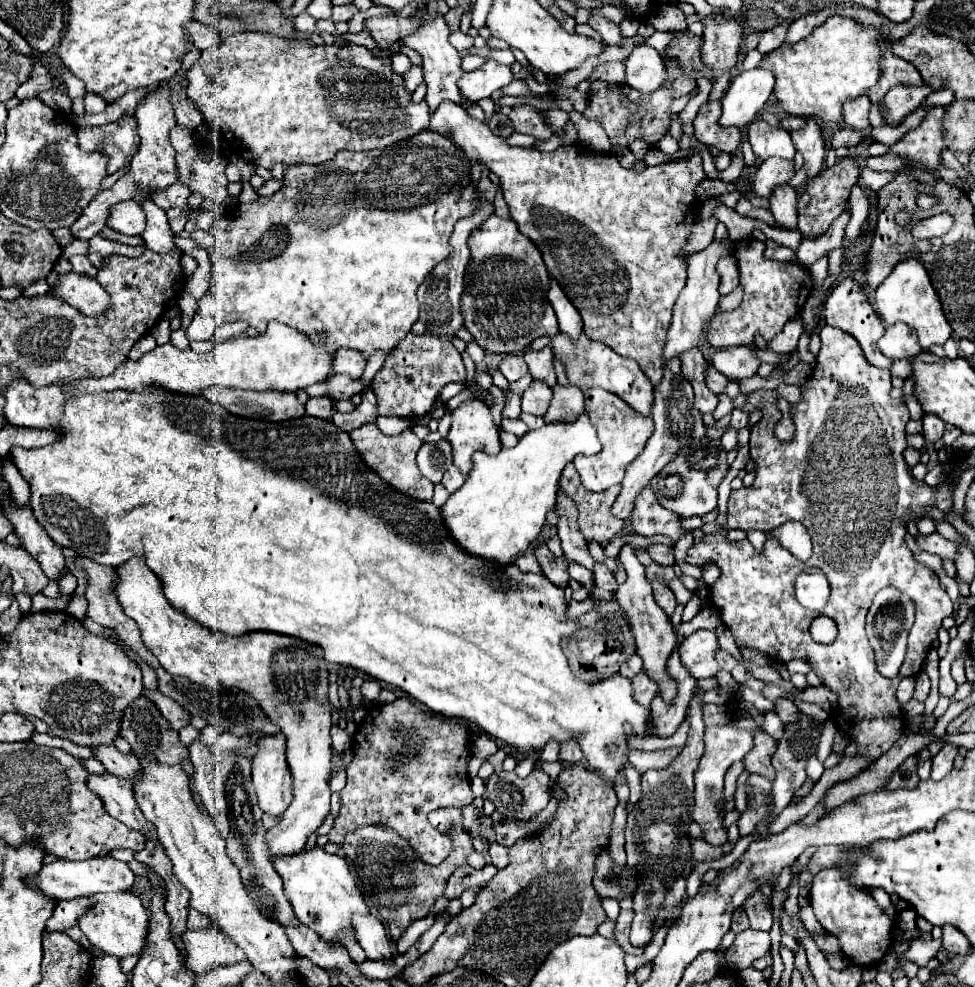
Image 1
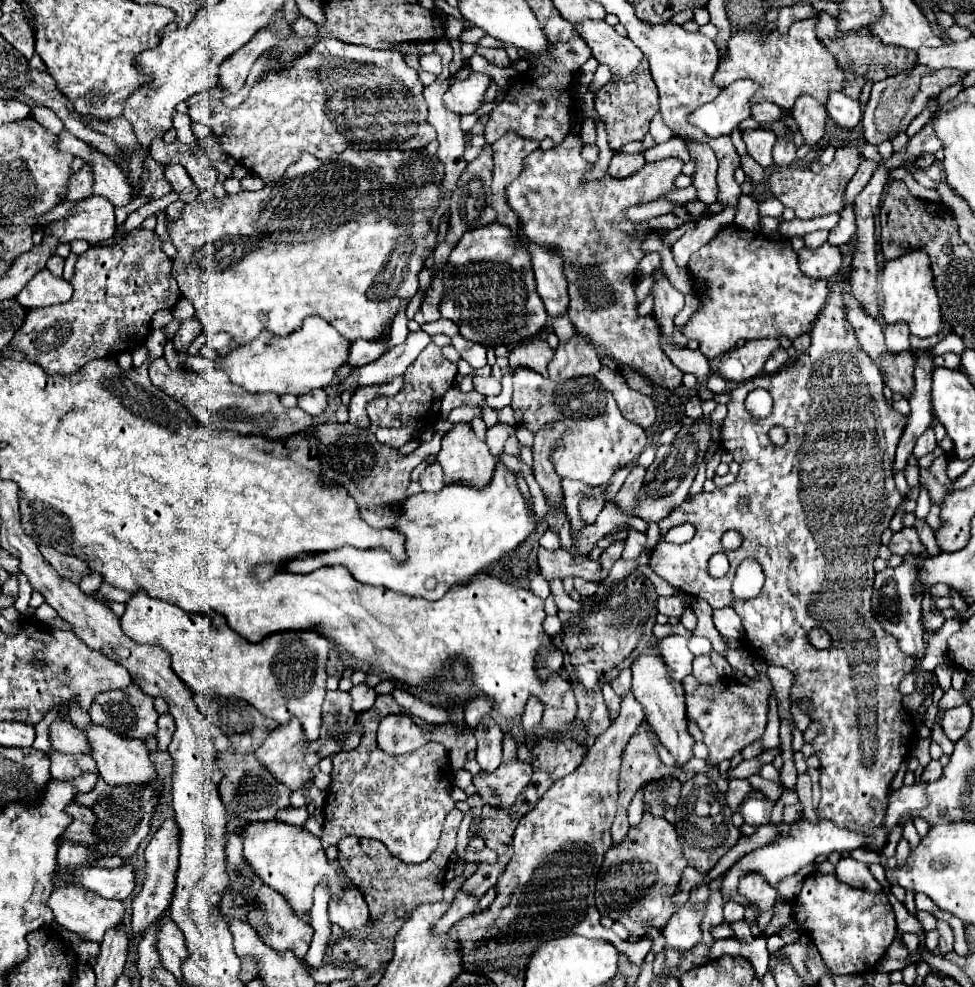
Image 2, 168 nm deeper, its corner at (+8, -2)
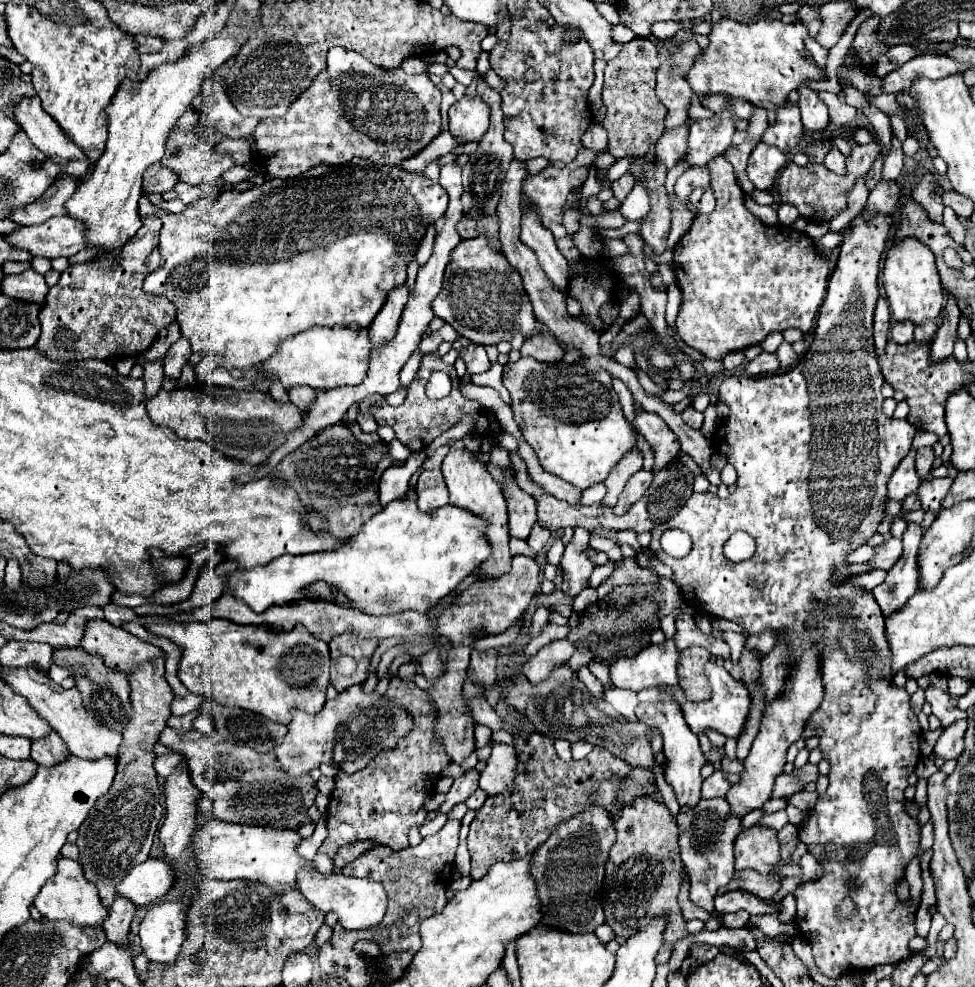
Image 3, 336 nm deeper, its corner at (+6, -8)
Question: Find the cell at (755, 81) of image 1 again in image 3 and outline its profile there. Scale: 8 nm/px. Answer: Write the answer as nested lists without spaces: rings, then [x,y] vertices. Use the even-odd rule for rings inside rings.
[[[726,104],[712,118],[696,118],[690,126],[688,154],[684,160],[690,166],[706,166],[714,156],[728,150],[732,134],[736,132],[734,122],[732,104]]]

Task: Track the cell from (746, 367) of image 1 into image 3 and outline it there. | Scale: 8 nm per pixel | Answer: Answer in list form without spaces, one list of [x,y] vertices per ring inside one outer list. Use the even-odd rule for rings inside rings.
[[[762,352],[758,354],[754,360],[746,362],[744,364],[744,372],[750,374],[750,376],[762,376],[762,374],[774,374],[778,370],[778,358],[776,354],[768,354],[768,352]]]

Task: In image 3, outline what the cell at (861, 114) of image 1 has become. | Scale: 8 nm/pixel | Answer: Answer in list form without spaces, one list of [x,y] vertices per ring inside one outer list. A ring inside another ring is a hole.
[[[818,92],[818,96],[824,100],[824,104],[830,108],[830,122],[838,124],[838,126],[846,126],[852,124],[858,110],[848,106],[846,102],[842,102],[842,98],[838,94],[832,92]]]

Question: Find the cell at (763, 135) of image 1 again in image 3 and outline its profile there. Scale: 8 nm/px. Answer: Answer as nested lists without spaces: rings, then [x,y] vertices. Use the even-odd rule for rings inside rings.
[[[760,142],[748,158],[748,178],[758,190],[772,190],[784,164],[788,164],[788,156],[784,156],[776,146]]]

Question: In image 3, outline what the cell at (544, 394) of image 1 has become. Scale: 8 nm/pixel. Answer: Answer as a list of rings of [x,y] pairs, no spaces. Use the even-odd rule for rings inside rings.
[[[520,358],[514,366],[510,366],[508,376],[504,378],[504,386],[512,398],[514,420],[520,426],[526,442],[534,448],[542,468],[580,490],[604,482],[616,462],[620,462],[624,454],[636,448],[638,436],[634,434],[632,424],[624,418],[622,406],[610,382],[612,378],[604,370],[588,372],[574,364],[542,364],[532,358]]]

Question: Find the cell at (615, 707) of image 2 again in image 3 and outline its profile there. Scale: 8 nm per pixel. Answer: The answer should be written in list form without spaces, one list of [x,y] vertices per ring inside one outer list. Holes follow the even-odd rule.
[[[593,660],[588,664],[588,667],[605,689],[613,688],[610,682],[609,668],[607,664],[602,661]]]

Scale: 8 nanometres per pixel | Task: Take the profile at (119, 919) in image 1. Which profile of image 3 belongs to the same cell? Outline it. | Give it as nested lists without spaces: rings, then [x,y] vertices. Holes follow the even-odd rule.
[[[60,856],[58,860],[58,872],[44,888],[38,892],[34,906],[40,910],[40,914],[48,920],[66,920],[78,928],[90,928],[90,926],[102,926],[104,920],[108,918],[108,908],[102,904],[98,890],[92,882],[84,880],[84,870],[78,862]]]

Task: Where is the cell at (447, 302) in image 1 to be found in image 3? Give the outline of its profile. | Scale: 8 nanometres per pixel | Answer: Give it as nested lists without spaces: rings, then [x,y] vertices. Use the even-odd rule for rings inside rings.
[[[450,68],[450,74],[456,78],[456,82],[468,86],[476,76],[480,78],[478,82],[478,92],[484,98],[484,102],[490,104],[492,112],[490,112],[490,128],[488,132],[482,136],[480,146],[474,154],[470,154],[470,160],[466,162],[466,166],[462,168],[462,180],[464,180],[464,192],[462,192],[462,210],[466,216],[470,218],[478,218],[478,216],[496,216],[496,206],[500,200],[500,184],[506,176],[508,164],[514,158],[512,154],[512,146],[504,140],[504,124],[502,124],[502,110],[500,110],[500,96],[486,84],[486,80],[476,72],[476,70],[460,70],[460,68]]]

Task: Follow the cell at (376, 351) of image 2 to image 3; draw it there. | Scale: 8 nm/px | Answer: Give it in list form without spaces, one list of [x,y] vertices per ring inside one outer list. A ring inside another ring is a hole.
[[[406,286],[396,288],[388,294],[388,300],[386,300],[384,308],[380,310],[380,314],[374,318],[372,326],[368,328],[370,342],[374,346],[382,344],[382,342],[390,342],[396,336],[396,326],[400,324],[400,316],[404,312],[406,302],[408,302]]]

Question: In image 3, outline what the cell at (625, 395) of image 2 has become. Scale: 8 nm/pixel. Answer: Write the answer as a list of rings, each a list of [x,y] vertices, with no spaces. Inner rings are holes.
[[[638,408],[632,424],[638,434],[644,436],[654,448],[654,472],[676,458],[676,454],[680,452],[680,444],[676,440],[676,434],[668,428],[668,424],[664,424],[664,420],[660,420],[660,416]]]

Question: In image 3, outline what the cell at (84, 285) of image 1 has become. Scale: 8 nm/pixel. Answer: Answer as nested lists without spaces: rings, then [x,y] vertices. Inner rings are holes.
[[[32,268],[24,270],[22,274],[4,276],[4,280],[2,280],[4,294],[8,294],[16,300],[24,300],[24,302],[36,302],[40,306],[44,304],[48,290],[50,290],[50,286],[46,284],[44,276]]]

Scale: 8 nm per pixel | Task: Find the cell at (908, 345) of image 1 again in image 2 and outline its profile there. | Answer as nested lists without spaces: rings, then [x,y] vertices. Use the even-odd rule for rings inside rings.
[[[906,322],[888,324],[884,328],[884,334],[886,334],[886,346],[890,352],[904,352],[910,348],[910,342],[908,342],[910,330],[908,330]]]

